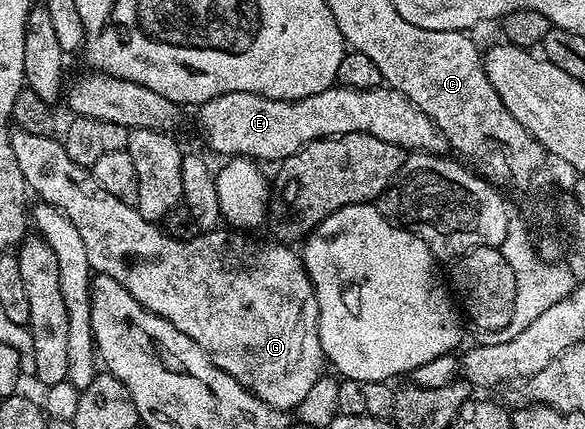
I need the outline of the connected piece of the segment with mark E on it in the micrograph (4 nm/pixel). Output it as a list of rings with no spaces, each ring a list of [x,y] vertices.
[[[334,85],[323,93],[302,99],[272,99],[255,93],[223,93],[196,108],[197,127],[209,147],[224,157],[246,157],[254,161],[280,161],[299,153],[316,139],[347,133],[367,133],[399,145],[407,153],[440,155],[446,150],[444,135],[403,93],[388,85],[360,91]]]

